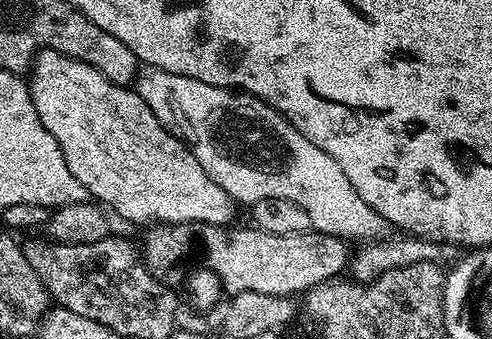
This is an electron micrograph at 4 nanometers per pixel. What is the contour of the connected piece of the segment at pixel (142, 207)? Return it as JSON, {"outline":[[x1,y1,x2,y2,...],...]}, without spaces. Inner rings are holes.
{"outline":[[47,49,41,51,36,56,30,68,31,75,32,79,29,78,27,80,28,92,32,95,34,109,38,113,41,125,50,133,50,137,54,137,54,141,58,141,58,145,62,149,62,157,66,161,70,173,74,177,78,177,80,184,87,189,89,196,95,202,103,205,105,208,111,209,113,212,116,210,122,218,129,219,132,223,144,223,143,225,159,225,161,223,219,223,221,225,228,225,233,222,233,199,212,180,206,173,206,169,202,169,202,165,198,165,198,157,194,157,192,150,178,137,170,134,158,121,158,117,154,117,150,105,146,105,146,101,142,101,140,94,131,86,110,81,98,69,94,69,77,59,72,59,68,55,63,55,60,51,49,51]]}

